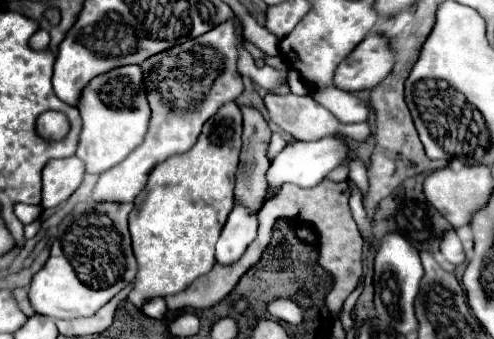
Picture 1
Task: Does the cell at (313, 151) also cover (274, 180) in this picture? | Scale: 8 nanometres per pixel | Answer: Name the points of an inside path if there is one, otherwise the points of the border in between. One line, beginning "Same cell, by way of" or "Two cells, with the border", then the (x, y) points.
Same cell, by way of (293, 170)

